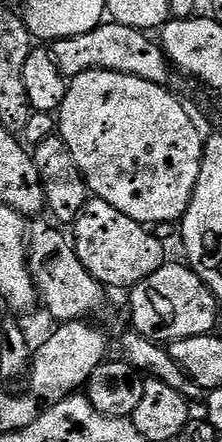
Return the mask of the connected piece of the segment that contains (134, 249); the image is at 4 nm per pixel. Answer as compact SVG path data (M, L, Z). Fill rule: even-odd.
M96 196L90 197L85 211L72 223L71 230L71 241L83 268L106 288L137 286L167 261L164 244L149 231L152 229L146 223L123 216L119 208L111 208L107 200Z

